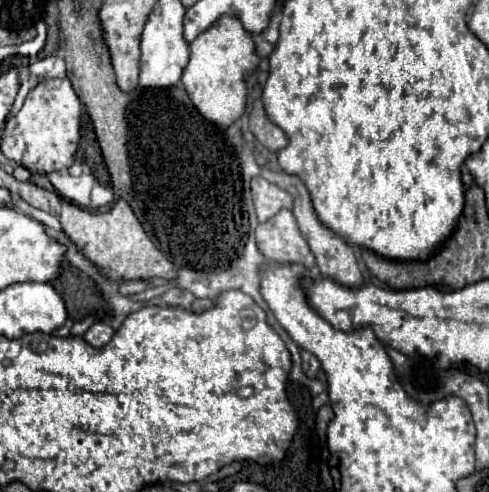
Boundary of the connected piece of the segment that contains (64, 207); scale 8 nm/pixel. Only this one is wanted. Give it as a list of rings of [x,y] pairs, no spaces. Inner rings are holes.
[[[20,183],[18,195],[28,201],[30,205],[54,213],[66,237],[76,243],[76,247],[96,265],[100,271],[110,277],[110,279],[152,279],[152,277],[162,277],[162,279],[176,279],[176,267],[156,249],[152,239],[146,235],[142,229],[140,221],[136,219],[134,211],[124,199],[118,199],[112,203],[108,211],[102,213],[90,213],[90,209],[82,209],[66,199],[62,199],[54,191],[46,191],[36,187],[34,183]]]

